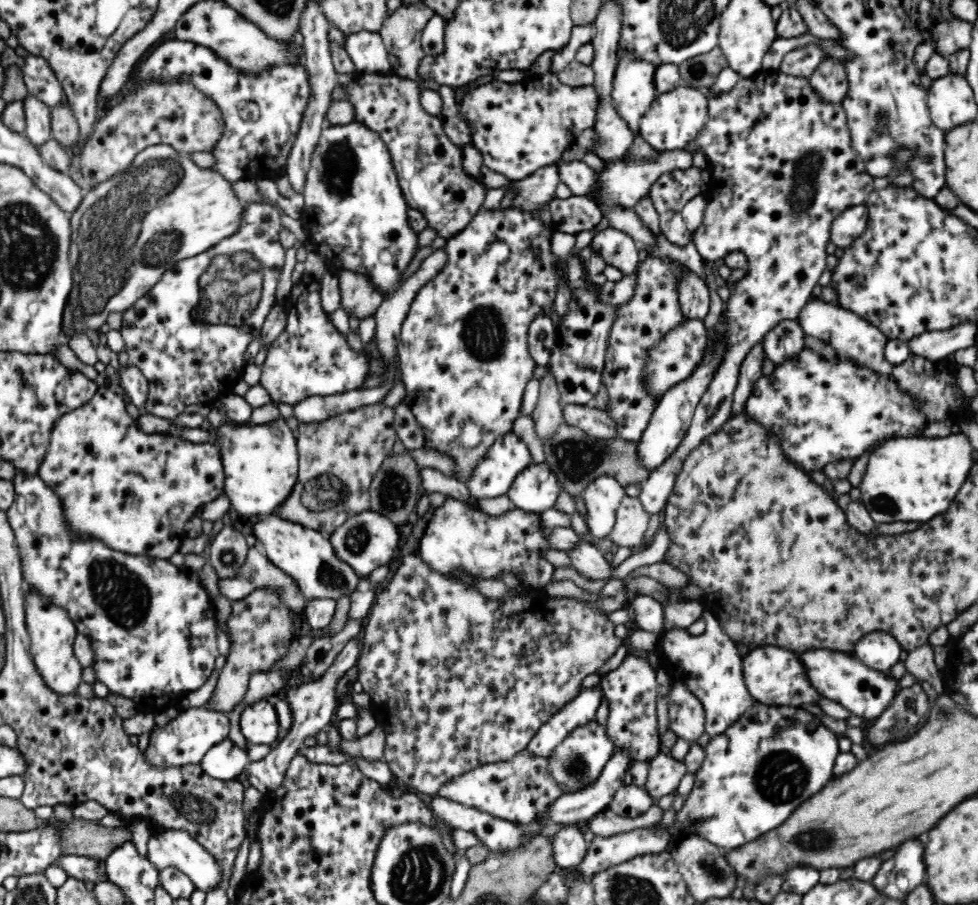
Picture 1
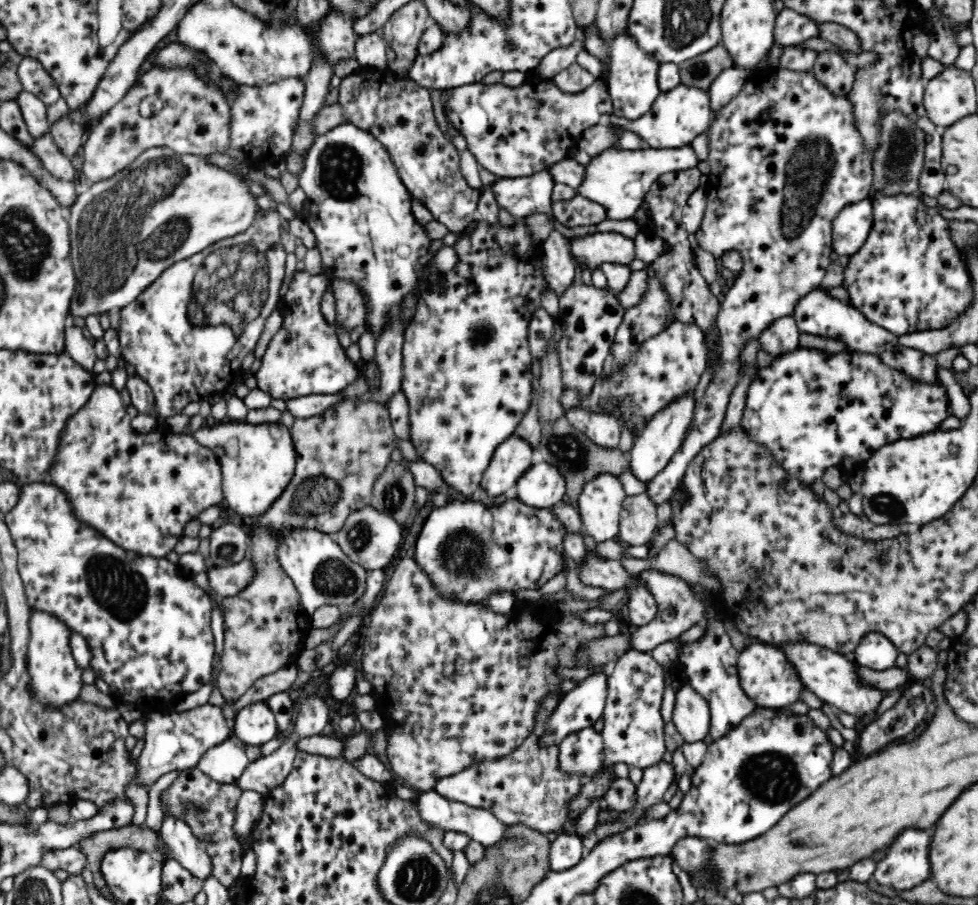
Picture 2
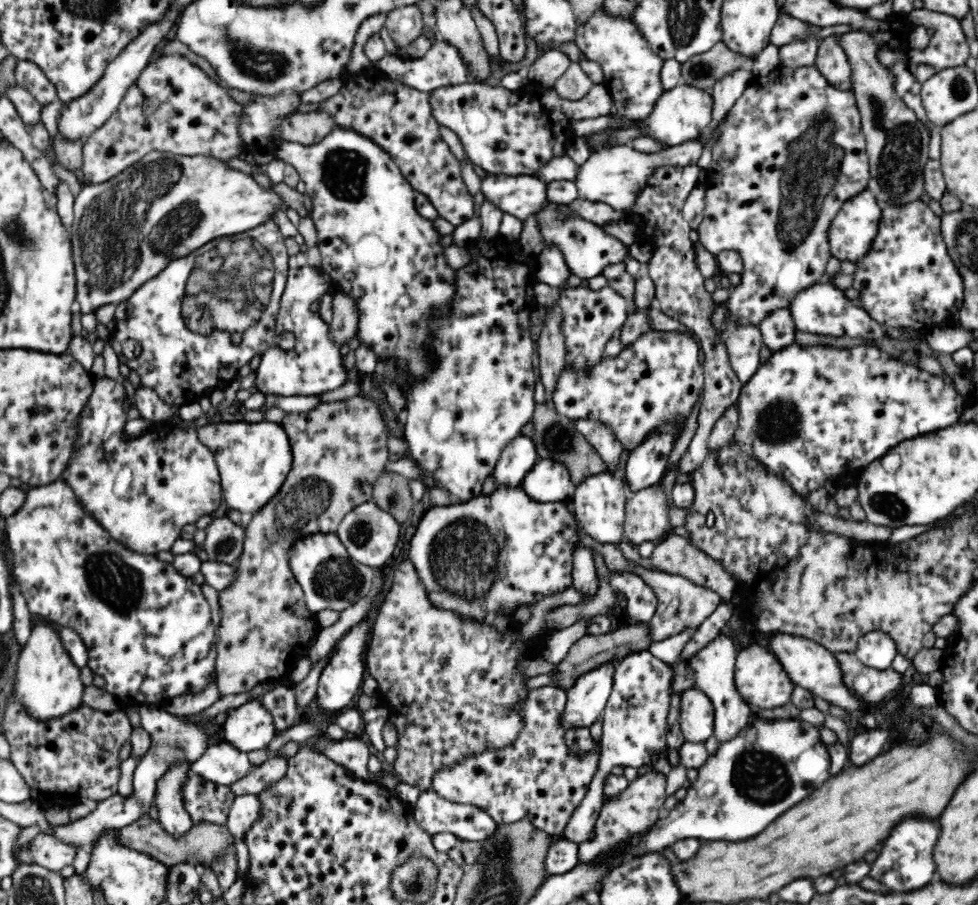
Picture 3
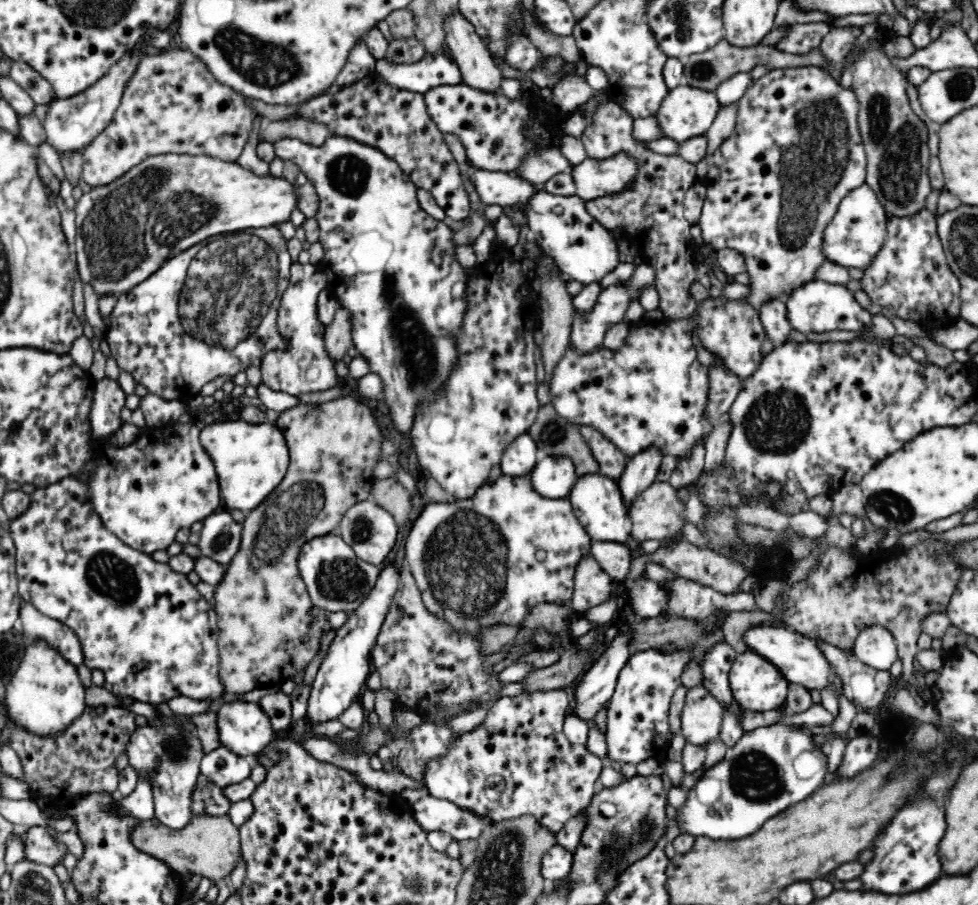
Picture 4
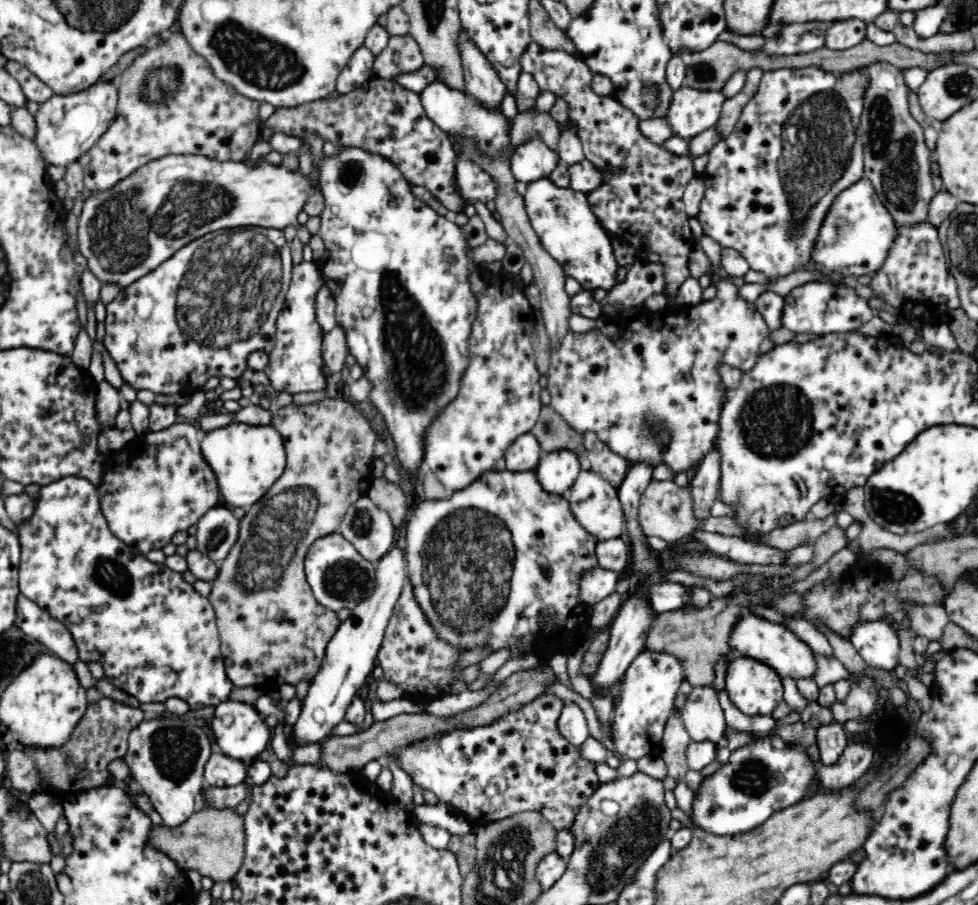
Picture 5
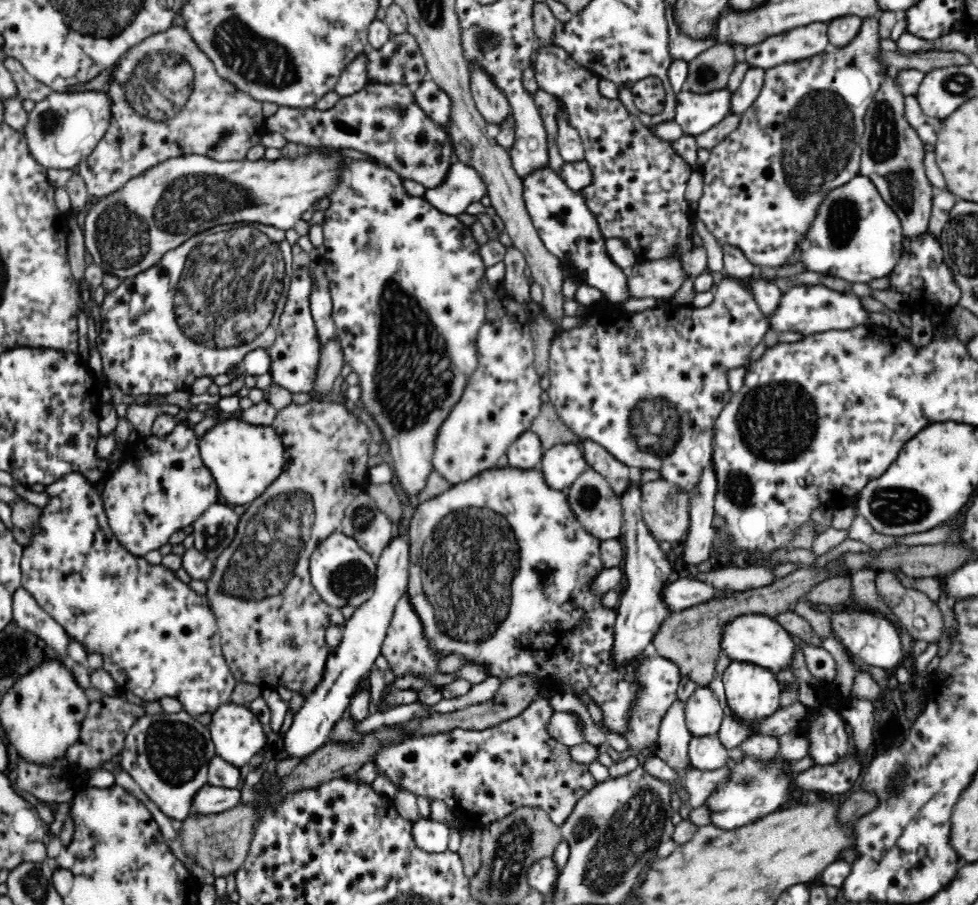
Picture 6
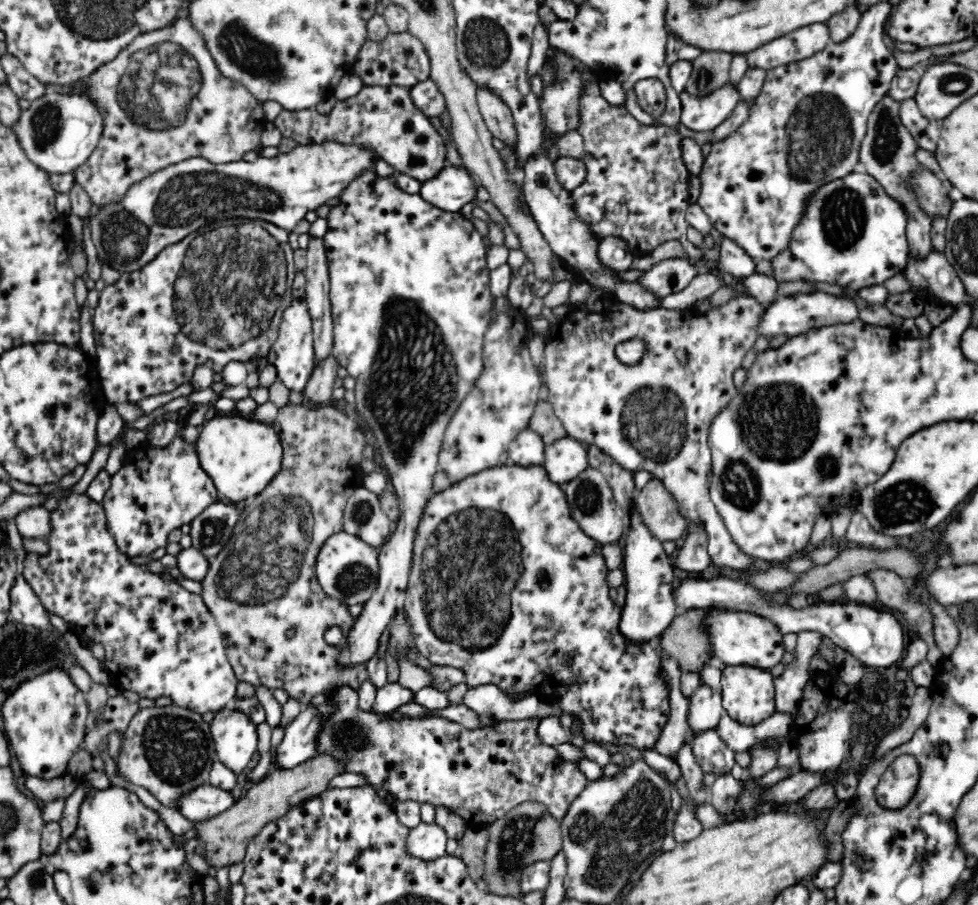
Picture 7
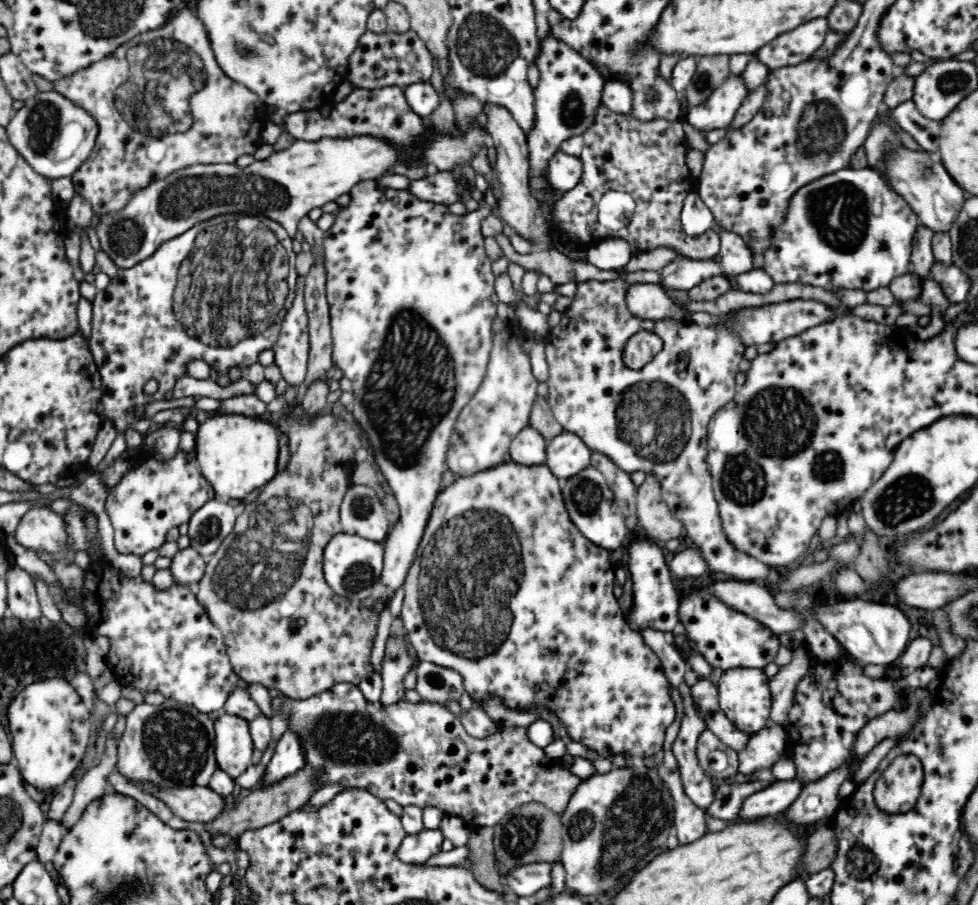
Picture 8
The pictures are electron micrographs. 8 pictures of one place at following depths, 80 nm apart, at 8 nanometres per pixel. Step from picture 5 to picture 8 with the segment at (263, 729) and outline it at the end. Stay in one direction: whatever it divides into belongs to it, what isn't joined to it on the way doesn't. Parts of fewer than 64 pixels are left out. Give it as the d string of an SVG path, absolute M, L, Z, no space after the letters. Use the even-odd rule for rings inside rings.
M225 710L218 711L214 720L215 756L218 767L232 779L252 766L254 740L250 735L249 721Z

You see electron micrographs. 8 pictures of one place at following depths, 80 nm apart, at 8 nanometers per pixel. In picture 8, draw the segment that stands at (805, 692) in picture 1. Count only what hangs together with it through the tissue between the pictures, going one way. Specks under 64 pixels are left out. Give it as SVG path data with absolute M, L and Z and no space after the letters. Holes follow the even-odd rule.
M730 668L722 671L717 682L719 705L736 728L744 732L757 733L768 728L774 721L770 718L771 690L770 676L760 668Z

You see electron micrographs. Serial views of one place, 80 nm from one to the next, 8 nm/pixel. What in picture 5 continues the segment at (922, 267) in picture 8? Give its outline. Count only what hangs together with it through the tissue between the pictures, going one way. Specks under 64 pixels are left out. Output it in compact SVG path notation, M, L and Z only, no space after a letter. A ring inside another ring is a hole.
M886 61L862 66L868 77L860 115L860 136L863 140L864 177L877 192L884 207L897 224L910 226L928 218L927 210L936 194L930 174L931 150L925 143L925 132L909 109L910 94L903 70Z

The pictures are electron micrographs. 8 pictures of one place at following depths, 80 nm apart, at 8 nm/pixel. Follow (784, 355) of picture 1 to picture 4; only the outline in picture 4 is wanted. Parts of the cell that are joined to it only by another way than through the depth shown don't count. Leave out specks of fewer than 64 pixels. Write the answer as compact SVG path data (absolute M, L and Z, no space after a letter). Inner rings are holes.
M770 300L768 304L764 304L759 310L759 320L763 325L765 337L775 347L789 341L789 335L794 328L788 321L788 311L784 302Z

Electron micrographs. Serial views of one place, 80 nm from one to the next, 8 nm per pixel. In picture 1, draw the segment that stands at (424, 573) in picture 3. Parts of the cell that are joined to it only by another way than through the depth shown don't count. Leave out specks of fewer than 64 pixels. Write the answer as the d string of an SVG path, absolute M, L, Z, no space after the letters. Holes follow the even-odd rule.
M446 495L426 526L418 554L430 568L442 574L452 574L456 568L464 568L472 574L494 580L498 579L500 572L520 572L520 576L524 576L520 580L523 586L544 587L552 581L556 567L540 557L540 550L548 548L548 530L540 529L538 515L514 508L492 517Z

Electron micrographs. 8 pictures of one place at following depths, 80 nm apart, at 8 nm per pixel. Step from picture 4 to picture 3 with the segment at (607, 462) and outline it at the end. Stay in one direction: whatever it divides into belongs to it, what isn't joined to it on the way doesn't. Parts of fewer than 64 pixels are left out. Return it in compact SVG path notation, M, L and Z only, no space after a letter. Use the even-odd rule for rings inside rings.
M576 418L572 420L576 430L599 452L599 455L610 462L609 472L617 474L618 458L623 444L618 440L614 431L599 420Z

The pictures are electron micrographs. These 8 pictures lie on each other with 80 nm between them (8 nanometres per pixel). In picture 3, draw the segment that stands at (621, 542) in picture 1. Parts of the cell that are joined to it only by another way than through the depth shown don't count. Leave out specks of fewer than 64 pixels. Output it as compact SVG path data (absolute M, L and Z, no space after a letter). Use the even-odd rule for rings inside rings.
M652 485L630 493L625 502L624 532L633 546L644 542L657 543L669 535L666 498L668 493Z

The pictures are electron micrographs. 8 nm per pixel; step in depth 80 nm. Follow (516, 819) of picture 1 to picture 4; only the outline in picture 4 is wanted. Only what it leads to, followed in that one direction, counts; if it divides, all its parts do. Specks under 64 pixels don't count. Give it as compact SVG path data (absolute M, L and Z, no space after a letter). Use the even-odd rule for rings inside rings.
M566 689L532 690L518 696L505 696L488 710L485 722L475 731L464 733L438 762L426 768L424 783L431 796L454 802L470 809L490 822L499 823L522 816L534 816L536 821L556 834L571 817L587 808L598 792L598 781L605 763L582 744L571 744L564 735L563 724L571 703Z

